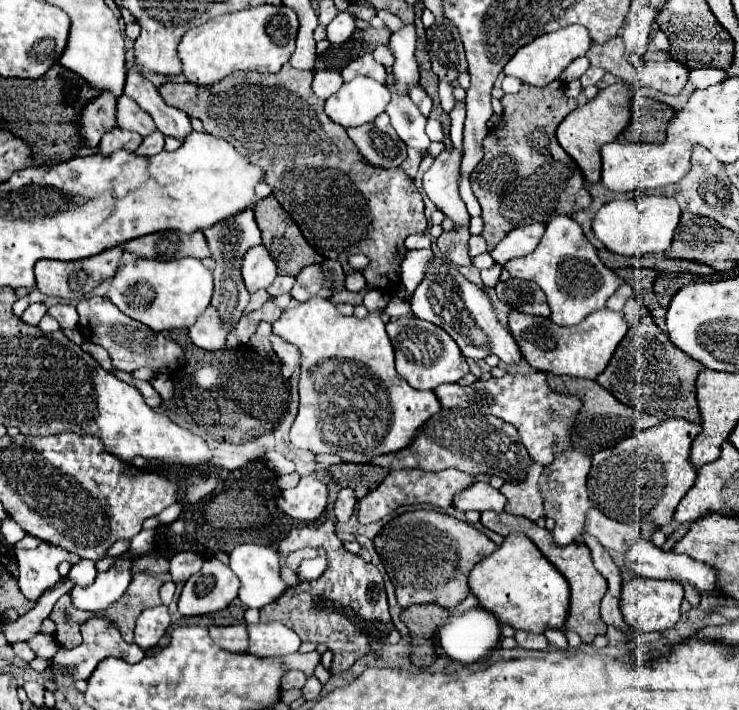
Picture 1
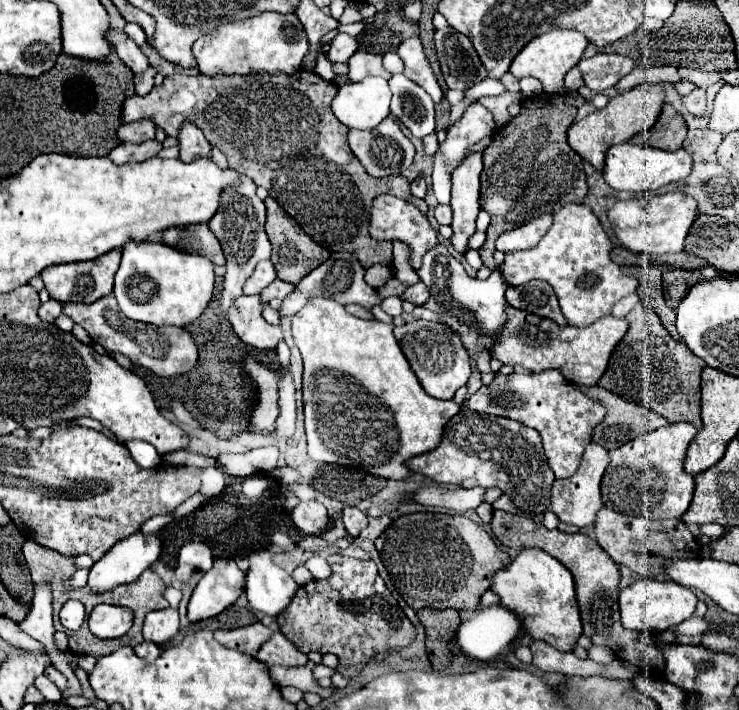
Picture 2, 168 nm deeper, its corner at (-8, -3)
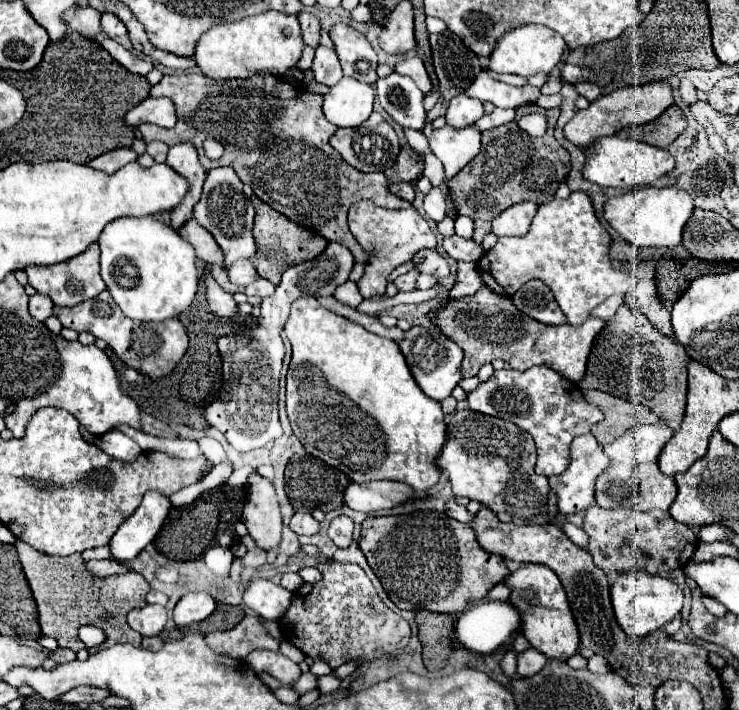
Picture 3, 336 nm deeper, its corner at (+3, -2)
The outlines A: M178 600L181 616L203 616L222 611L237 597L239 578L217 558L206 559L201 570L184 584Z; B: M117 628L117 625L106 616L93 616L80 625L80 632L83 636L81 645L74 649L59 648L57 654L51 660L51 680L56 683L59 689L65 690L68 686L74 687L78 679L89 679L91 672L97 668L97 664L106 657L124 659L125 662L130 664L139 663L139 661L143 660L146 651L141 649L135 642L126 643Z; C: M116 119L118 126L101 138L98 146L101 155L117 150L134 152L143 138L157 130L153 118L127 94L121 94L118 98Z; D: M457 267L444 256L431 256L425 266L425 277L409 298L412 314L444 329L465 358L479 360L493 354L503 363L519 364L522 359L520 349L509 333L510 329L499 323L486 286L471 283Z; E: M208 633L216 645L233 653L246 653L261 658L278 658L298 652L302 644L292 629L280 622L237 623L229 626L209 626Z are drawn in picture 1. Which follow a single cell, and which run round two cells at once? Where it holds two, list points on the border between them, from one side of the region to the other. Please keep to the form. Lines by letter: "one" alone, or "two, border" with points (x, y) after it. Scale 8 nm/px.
A: one
B: one
C: two, border (117, 126), (134, 130), (143, 137)
D: one
E: two, border (248, 624), (248, 638), (248, 651)

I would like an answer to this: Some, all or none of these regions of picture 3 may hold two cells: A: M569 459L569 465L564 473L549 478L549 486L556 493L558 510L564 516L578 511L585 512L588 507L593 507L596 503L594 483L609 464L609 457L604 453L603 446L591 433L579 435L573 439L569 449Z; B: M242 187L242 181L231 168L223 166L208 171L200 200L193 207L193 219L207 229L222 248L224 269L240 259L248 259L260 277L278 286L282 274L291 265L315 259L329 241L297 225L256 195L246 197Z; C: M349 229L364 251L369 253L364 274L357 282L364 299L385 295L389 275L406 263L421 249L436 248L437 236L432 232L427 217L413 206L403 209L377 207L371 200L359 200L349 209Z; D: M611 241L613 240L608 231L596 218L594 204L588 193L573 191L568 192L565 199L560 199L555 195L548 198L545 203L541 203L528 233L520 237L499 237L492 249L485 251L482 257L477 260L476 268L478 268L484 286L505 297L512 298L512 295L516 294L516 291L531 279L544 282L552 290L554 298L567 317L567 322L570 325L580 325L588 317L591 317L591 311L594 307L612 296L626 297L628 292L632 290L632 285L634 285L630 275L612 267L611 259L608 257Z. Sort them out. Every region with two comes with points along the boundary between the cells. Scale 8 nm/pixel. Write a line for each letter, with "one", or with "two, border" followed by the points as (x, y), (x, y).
A: one
B: two, border (249, 198), (254, 210), (252, 235), (255, 244), (255, 251), (249, 260)
C: one
D: one

